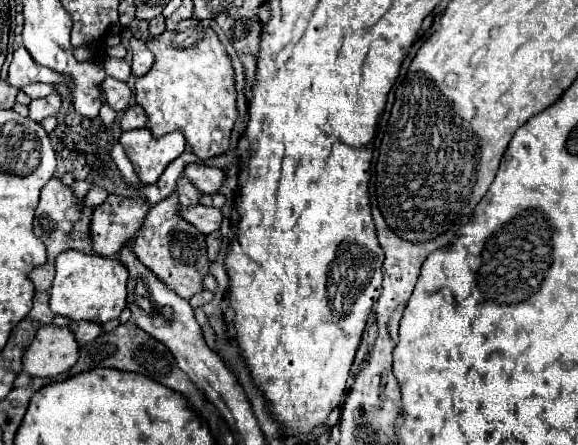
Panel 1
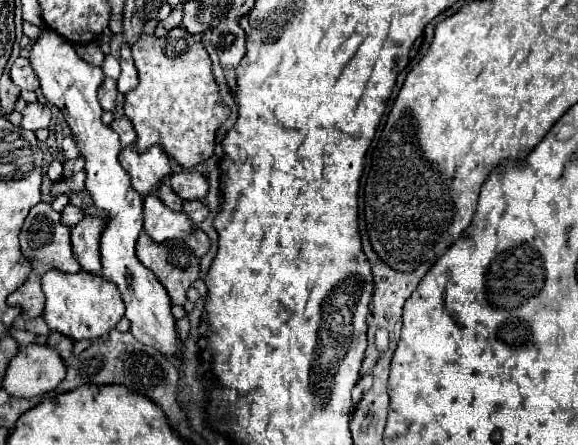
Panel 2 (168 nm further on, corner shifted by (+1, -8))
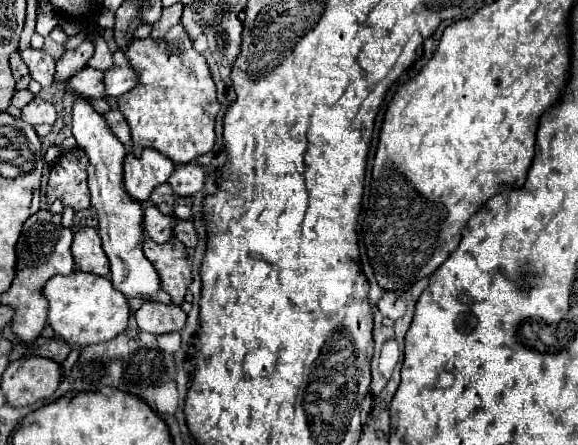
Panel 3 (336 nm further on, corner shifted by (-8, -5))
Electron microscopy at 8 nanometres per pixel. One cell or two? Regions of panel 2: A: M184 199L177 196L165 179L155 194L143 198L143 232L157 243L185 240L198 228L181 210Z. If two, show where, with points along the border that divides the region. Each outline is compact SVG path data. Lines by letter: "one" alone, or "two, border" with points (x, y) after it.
A: two, border (156, 193), (167, 206), (180, 212)

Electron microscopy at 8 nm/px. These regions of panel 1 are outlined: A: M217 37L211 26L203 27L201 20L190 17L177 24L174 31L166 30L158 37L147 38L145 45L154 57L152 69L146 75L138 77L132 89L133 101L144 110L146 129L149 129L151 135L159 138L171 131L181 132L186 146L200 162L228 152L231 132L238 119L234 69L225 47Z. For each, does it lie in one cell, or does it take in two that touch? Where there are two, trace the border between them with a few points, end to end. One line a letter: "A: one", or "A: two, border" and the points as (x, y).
A: one

